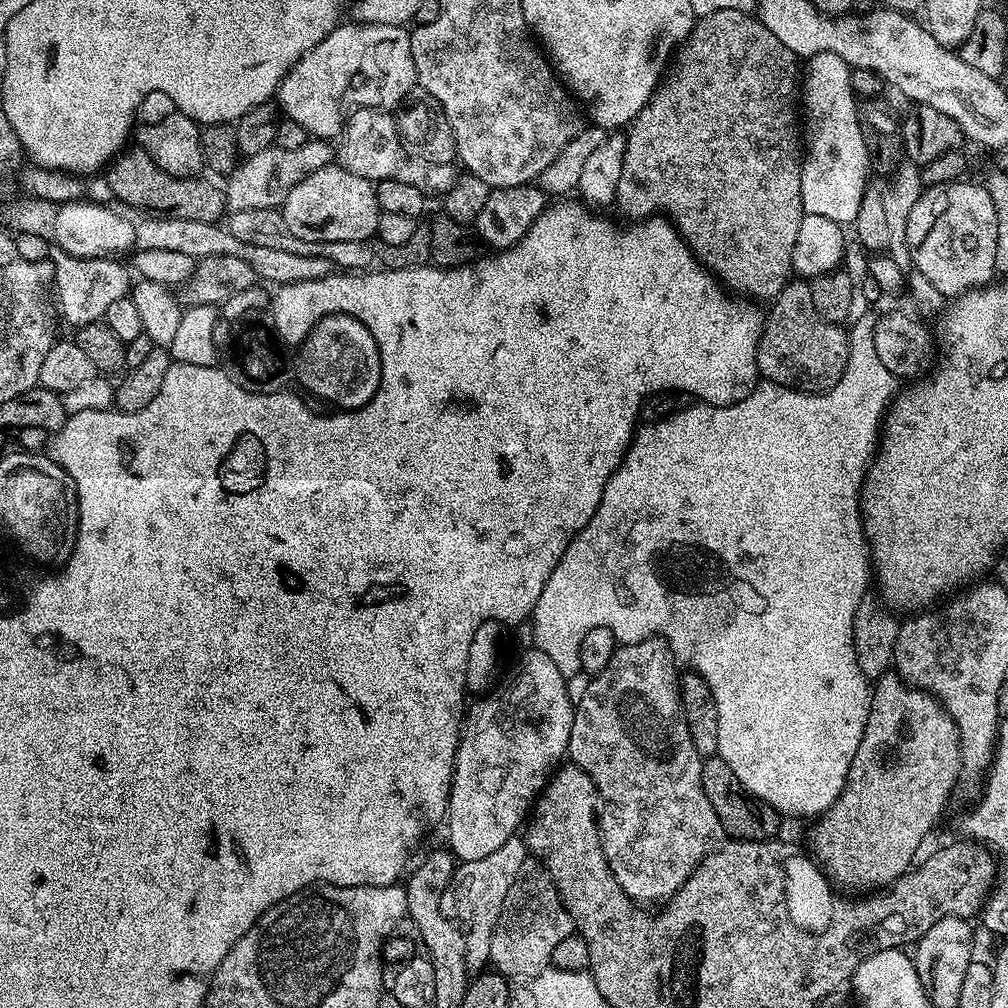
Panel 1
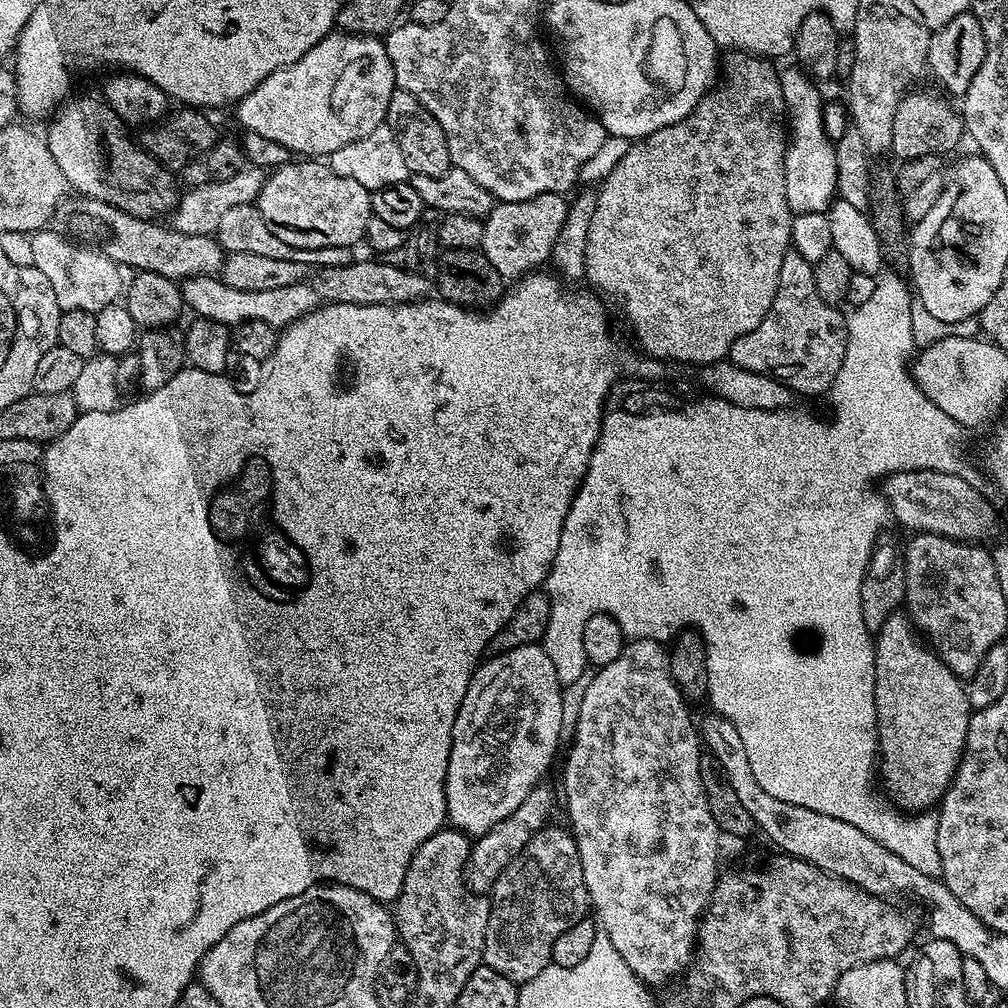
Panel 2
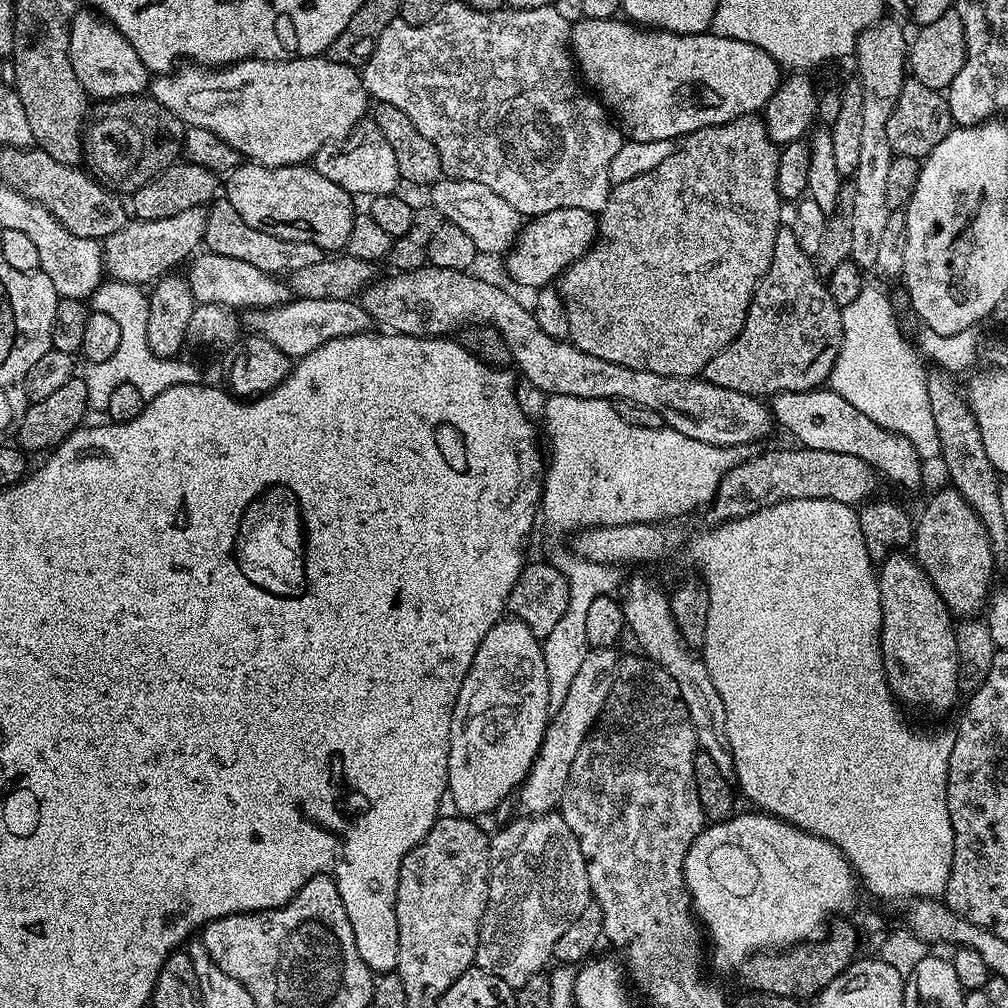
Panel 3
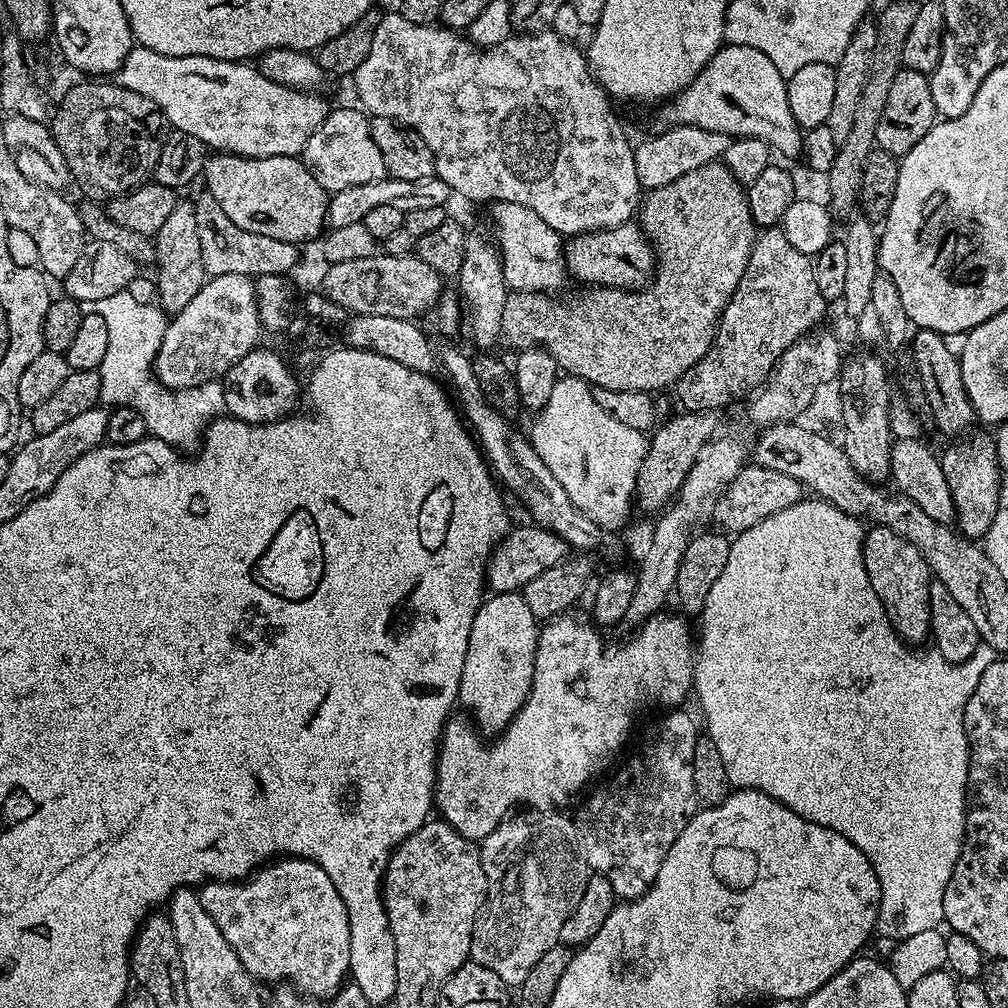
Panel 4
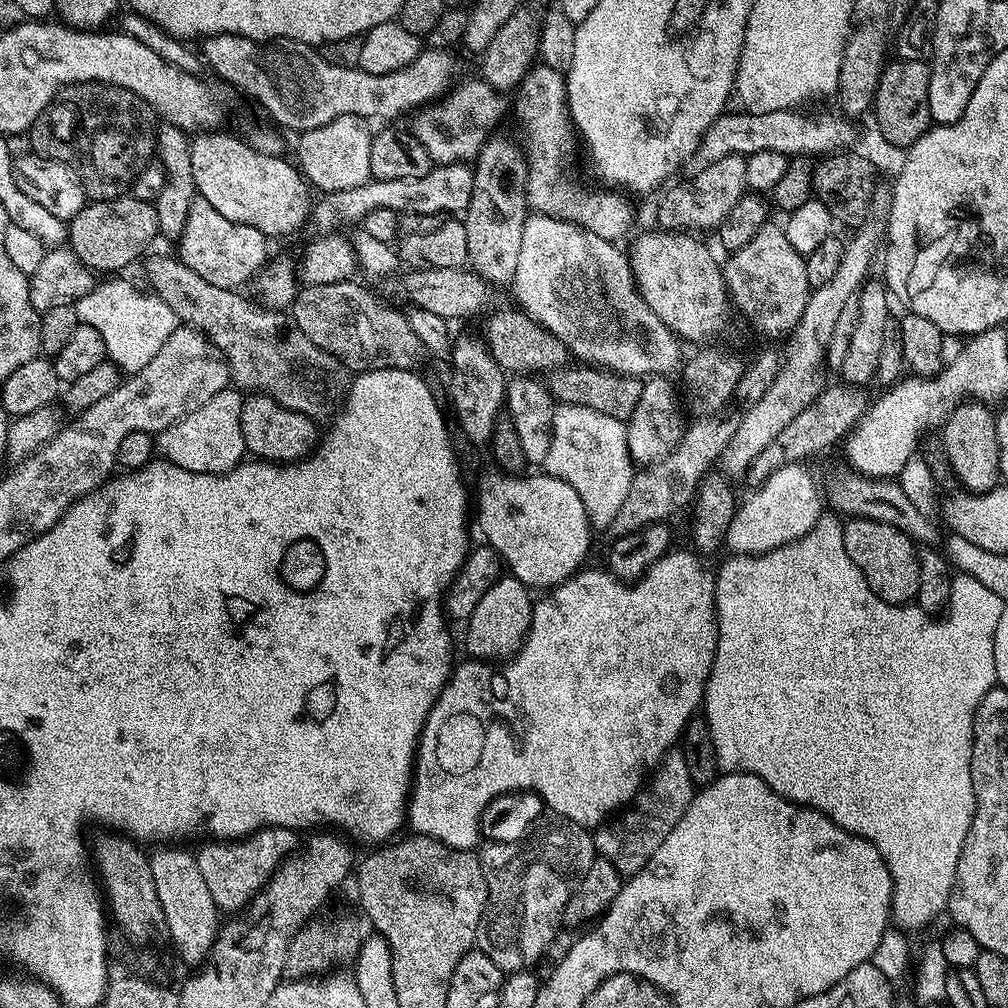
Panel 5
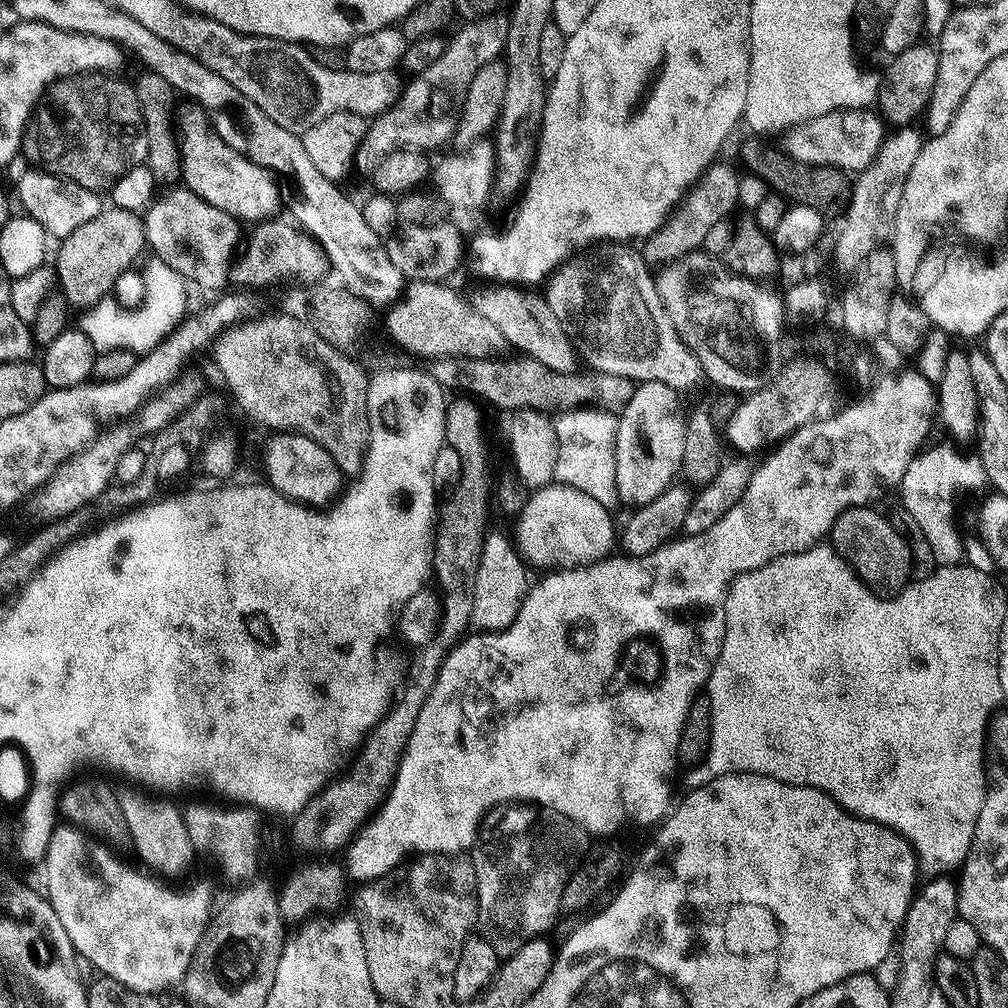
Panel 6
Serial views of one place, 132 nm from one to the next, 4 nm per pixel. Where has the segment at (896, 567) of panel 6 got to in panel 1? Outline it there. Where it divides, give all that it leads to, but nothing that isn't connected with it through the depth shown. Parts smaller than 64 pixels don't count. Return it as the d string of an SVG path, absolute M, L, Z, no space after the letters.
M892 670L875 681L870 691L872 701L866 730L862 734L862 742L858 742L854 762L850 762L844 789L822 815L815 817L813 824L816 825L808 836L812 843L810 855L820 871L837 889L852 894L883 890L913 867L916 851L939 822L956 788L956 780L958 784L961 779L960 735L956 723L936 697L912 687Z

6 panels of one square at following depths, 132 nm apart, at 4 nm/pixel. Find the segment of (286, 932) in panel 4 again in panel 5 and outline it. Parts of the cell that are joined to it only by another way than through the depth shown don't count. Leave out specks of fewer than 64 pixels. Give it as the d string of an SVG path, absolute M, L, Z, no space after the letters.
M261 828L259 832L239 840L201 843L204 845L200 852L195 853L195 858L217 909L224 914L235 914L249 904L255 892L272 877L281 859L297 851L296 836L295 828Z

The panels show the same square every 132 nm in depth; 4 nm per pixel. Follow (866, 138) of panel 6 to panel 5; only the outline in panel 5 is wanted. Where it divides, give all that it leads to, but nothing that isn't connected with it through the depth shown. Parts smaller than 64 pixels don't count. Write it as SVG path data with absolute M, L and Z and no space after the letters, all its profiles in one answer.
M793 109L786 111L768 111L766 114L754 114L737 110L725 112L710 125L701 137L699 146L694 151L690 163L693 169L702 169L708 164L721 161L728 156L749 156L760 151L774 151L793 158L799 156L825 156L839 150L848 150L856 140L856 128L849 117L834 114L808 116Z

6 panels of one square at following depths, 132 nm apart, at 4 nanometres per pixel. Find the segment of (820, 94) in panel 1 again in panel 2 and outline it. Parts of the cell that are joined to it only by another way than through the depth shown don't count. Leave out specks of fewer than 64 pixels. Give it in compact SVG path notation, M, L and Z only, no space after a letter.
M791 66L779 73L782 86L782 98L786 109L786 124L790 129L788 149L784 155L784 177L786 178L786 202L792 207L793 213L822 212L827 213L829 204L836 196L836 146L824 132L824 104L820 100L817 83L802 68Z

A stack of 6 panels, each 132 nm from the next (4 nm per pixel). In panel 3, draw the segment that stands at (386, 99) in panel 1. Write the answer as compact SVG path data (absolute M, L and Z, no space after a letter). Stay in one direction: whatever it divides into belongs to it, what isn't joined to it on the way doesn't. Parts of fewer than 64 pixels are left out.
M324 54L300 56L297 60L239 60L237 64L216 67L189 63L187 66L180 66L173 71L157 75L151 81L150 95L163 108L174 113L187 127L210 130L214 134L218 134L218 138L222 138L224 142L234 146L234 150L238 150L241 157L257 164L264 164L267 168L281 168L291 164L308 164L316 157L318 150L322 150L322 146L331 144L334 140L341 140L343 136L349 136L356 129L356 125L365 119L370 108L370 97L367 90L364 89L363 75L353 65L334 62Z

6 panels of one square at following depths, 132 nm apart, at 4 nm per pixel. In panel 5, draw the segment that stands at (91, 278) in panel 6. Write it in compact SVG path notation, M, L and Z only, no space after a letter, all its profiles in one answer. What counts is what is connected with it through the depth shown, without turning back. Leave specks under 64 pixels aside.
M125 194L115 196L112 200L93 200L85 203L83 210L67 221L68 239L67 247L76 256L81 264L91 268L93 273L108 272L104 274L116 274L119 268L127 266L131 260L139 261L141 259L140 251L151 242L157 239L160 231L160 215L156 212L156 206L153 201L140 200L137 196Z

